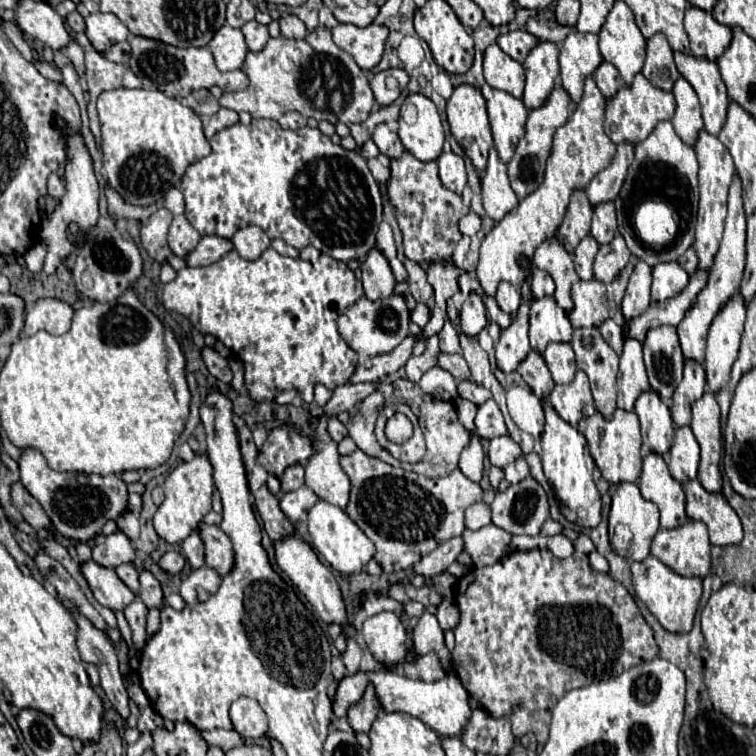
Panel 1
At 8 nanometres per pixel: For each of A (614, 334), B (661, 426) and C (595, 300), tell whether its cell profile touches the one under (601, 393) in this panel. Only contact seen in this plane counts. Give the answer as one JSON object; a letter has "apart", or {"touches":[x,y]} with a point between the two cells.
{"A":{"touches":[605,342]},"B":"apart","C":{"touches":[586,326]}}

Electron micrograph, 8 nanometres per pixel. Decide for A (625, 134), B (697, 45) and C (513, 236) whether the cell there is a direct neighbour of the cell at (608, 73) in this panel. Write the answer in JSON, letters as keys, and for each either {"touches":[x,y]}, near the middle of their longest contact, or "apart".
{"A":{"touches":[616,91]},"B":"apart","C":{"touches":[598,87]}}

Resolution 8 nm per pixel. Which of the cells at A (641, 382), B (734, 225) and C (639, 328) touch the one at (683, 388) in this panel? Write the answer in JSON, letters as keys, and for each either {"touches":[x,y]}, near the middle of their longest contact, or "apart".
{"A":"apart","B":{"touches":[694,359]},"C":"apart"}

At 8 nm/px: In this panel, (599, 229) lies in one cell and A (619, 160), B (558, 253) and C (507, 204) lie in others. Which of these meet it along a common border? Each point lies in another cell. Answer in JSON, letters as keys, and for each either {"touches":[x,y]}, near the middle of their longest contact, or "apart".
{"A":{"touches":[603,201]},"B":"apart","C":"apart"}

